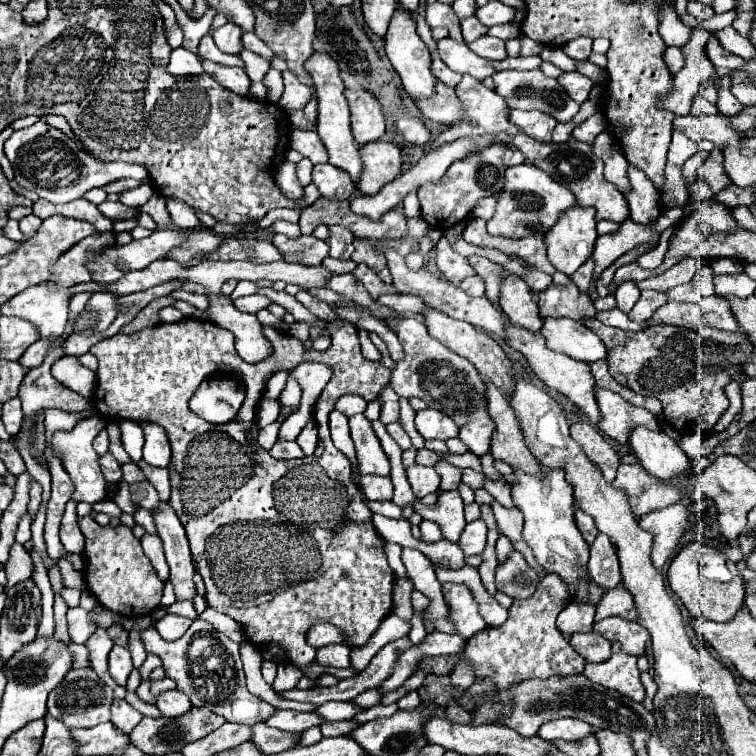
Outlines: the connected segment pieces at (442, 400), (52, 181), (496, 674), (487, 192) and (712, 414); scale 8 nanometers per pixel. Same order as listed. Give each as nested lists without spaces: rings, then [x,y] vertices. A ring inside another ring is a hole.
[[[399,318],[393,322],[393,328],[405,348],[405,358],[397,362],[391,374],[391,388],[403,398],[417,396],[425,400],[427,406],[451,416],[461,428],[459,440],[465,442],[473,454],[483,456],[489,452],[493,420],[489,420],[489,412],[485,408],[485,382],[481,380],[477,368],[433,338],[427,332],[427,326],[415,318]]]
[[[41,120],[29,128],[15,130],[11,134],[11,138],[5,142],[5,154],[13,166],[17,184],[53,204],[77,200],[87,190],[101,188],[119,178],[135,178],[139,182],[149,178],[147,168],[143,168],[139,164],[101,162],[101,160],[93,158],[89,152],[81,150],[71,138],[67,138],[63,132],[51,128],[49,124],[45,124]]]
[[[547,574],[535,594],[527,600],[513,600],[513,606],[509,608],[509,618],[501,628],[487,626],[485,632],[477,632],[477,636],[471,636],[465,642],[465,648],[459,654],[451,656],[429,656],[421,658],[417,664],[417,670],[423,670],[427,674],[437,676],[449,676],[457,662],[463,658],[475,672],[475,680],[489,680],[493,682],[495,690],[485,692],[491,695],[495,692],[503,692],[505,688],[511,688],[513,684],[519,684],[527,678],[551,678],[551,676],[571,676],[581,674],[585,668],[585,660],[571,648],[567,638],[557,630],[555,618],[559,612],[569,604],[571,596],[559,580],[557,574]]]
[[[489,144],[489,148],[483,148],[465,160],[455,160],[437,184],[425,184],[425,188],[419,188],[423,220],[437,230],[447,230],[465,220],[479,198],[497,196],[503,190],[505,170],[521,162],[525,162],[525,156],[517,148],[509,148],[505,144]]]
[[[585,320],[607,348],[609,374],[621,384],[641,396],[653,396],[663,404],[665,420],[681,434],[711,432],[729,400],[723,392],[731,376],[743,372],[743,360],[751,356],[747,336],[725,330],[685,330],[677,326],[655,326],[639,332],[625,332],[601,324],[599,320]]]

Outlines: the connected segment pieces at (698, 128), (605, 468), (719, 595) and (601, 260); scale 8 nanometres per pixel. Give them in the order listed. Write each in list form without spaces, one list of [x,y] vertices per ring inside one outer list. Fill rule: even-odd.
[[[693,114],[675,116],[673,130],[685,132],[685,136],[697,144],[703,140],[711,140],[717,148],[723,148],[727,144],[739,144],[741,136],[743,136],[743,132],[733,130],[729,120],[721,114],[719,116],[705,116],[705,118],[697,118]]]
[[[577,422],[571,426],[571,436],[577,444],[581,444],[589,460],[597,464],[597,468],[601,468],[601,474],[605,476],[605,480],[613,482],[619,466],[619,456],[599,434],[597,426],[591,422]]]
[[[702,538],[683,546],[683,550],[675,556],[675,560],[669,566],[667,580],[671,590],[679,596],[679,600],[689,608],[689,612],[695,618],[709,618],[715,622],[731,620],[745,598],[743,580],[739,576],[736,564],[729,561],[720,550],[705,545]]]
[[[669,210],[667,214],[663,214],[655,226],[645,226],[645,224],[637,224],[631,218],[627,218],[617,232],[613,234],[605,234],[597,238],[595,250],[593,250],[593,262],[595,262],[595,272],[593,272],[593,280],[597,280],[601,276],[601,272],[611,266],[619,256],[623,256],[625,252],[633,250],[635,246],[643,244],[643,242],[659,242],[659,236],[665,228],[675,226],[679,220],[683,218],[681,210]]]

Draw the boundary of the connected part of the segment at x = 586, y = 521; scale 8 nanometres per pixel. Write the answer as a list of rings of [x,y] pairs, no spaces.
[[[575,510],[575,522],[577,522],[577,528],[579,528],[579,532],[583,534],[583,538],[587,540],[587,544],[593,544],[593,540],[595,540],[595,536],[599,534],[597,532],[597,526],[595,526],[595,522],[583,512],[583,510]]]

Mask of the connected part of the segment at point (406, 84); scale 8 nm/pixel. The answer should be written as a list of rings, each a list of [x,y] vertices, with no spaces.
[[[397,8],[397,12],[393,12],[393,18],[391,18],[387,34],[385,34],[385,52],[387,52],[393,68],[401,76],[403,88],[407,90],[407,94],[411,98],[433,94],[433,86],[435,86],[437,78],[431,74],[431,68],[429,68],[431,54],[429,54],[427,46],[423,44],[423,40],[417,36],[415,20],[413,20],[413,16],[409,16],[409,12],[405,12],[405,8]]]

